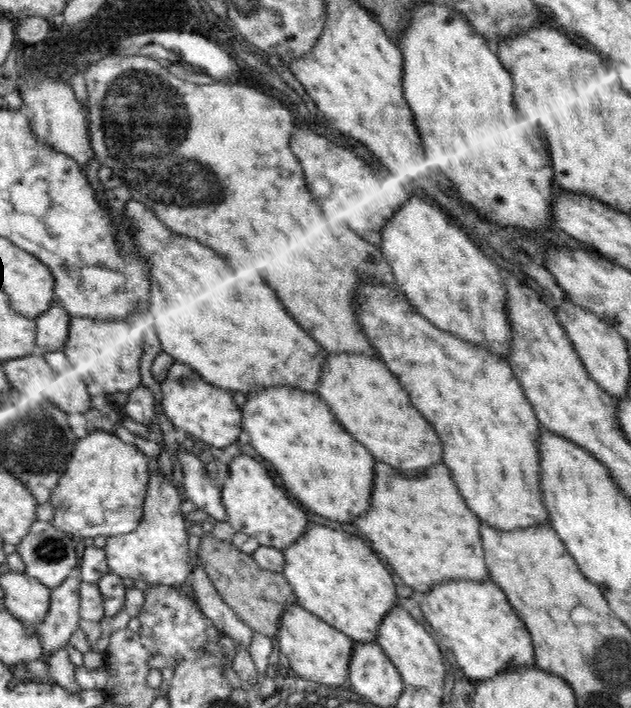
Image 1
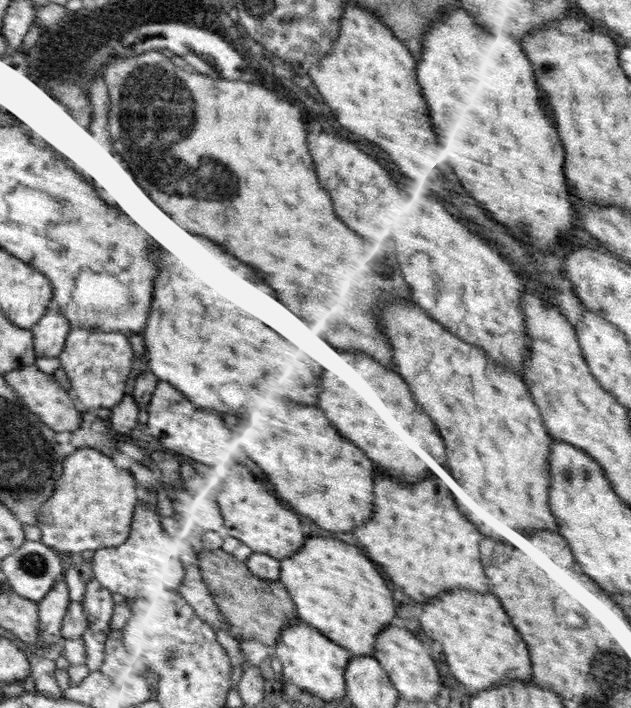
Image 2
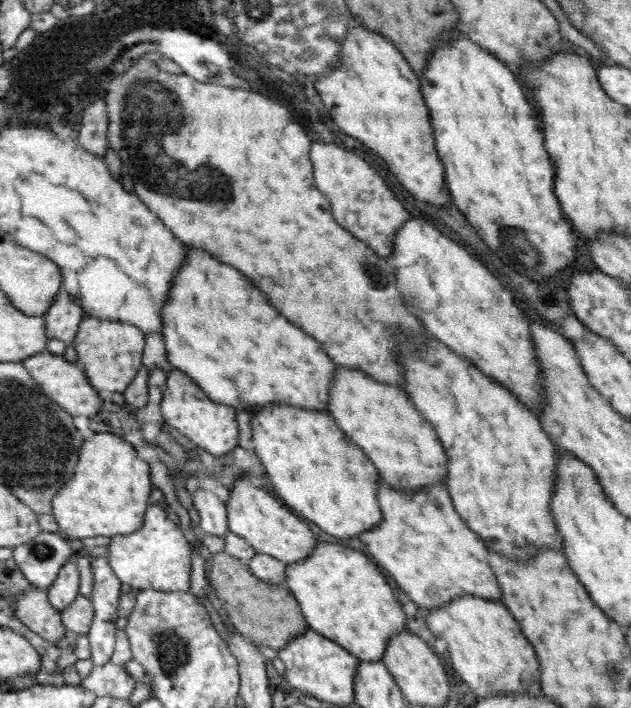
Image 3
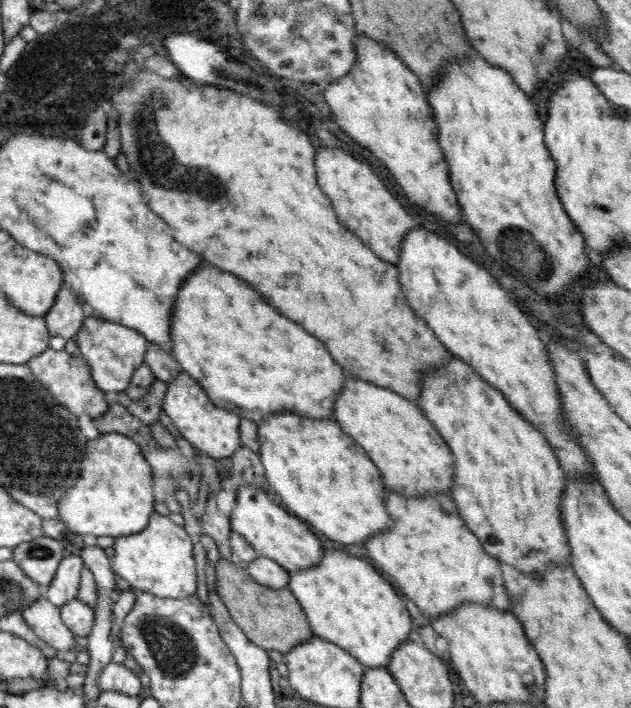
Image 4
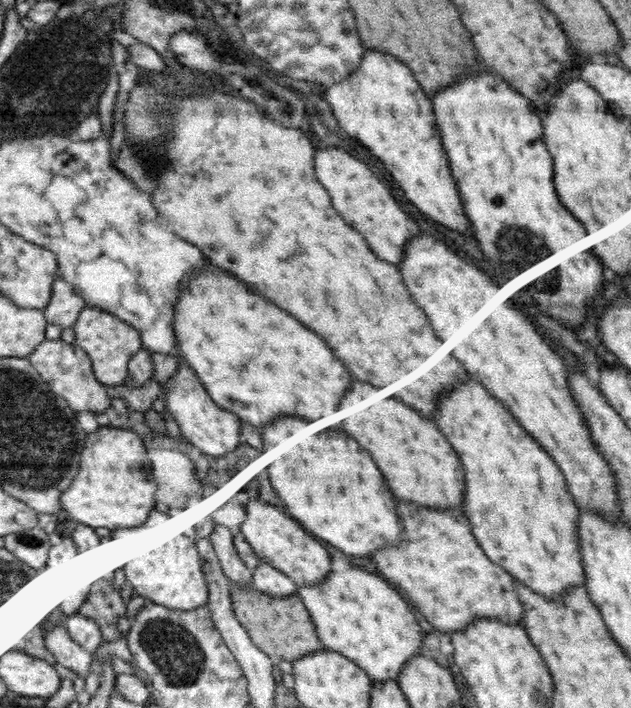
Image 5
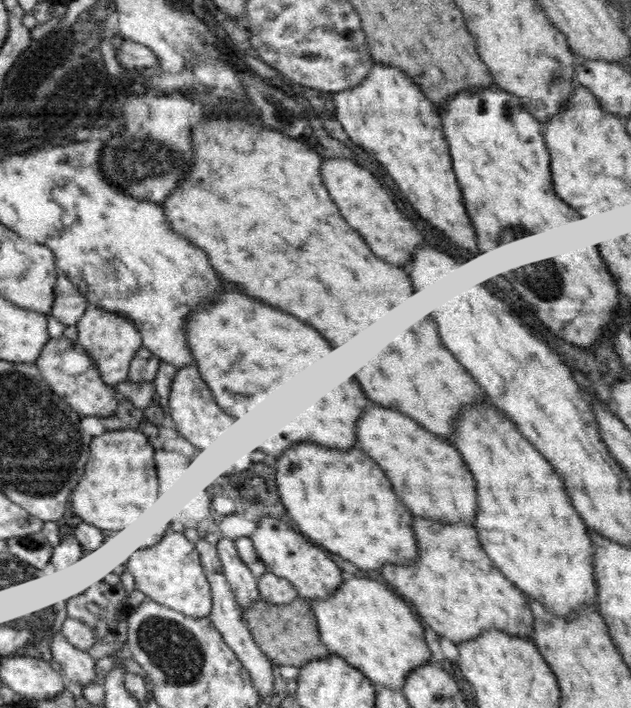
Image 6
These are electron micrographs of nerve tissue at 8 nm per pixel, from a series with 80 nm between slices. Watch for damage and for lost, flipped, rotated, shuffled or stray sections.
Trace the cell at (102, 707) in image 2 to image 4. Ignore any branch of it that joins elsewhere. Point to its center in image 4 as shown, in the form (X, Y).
(118, 678)

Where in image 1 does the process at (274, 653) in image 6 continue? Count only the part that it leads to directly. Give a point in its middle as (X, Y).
(260, 597)

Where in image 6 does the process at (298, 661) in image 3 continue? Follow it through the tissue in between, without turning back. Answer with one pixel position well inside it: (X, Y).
(330, 688)

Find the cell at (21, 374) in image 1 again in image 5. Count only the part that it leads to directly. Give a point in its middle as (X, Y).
(70, 373)

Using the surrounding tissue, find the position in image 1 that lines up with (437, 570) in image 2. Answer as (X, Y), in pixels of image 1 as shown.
(445, 566)

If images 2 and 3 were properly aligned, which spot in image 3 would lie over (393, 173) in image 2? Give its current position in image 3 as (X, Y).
(389, 176)

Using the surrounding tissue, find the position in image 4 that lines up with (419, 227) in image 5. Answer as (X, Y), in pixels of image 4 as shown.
(422, 231)

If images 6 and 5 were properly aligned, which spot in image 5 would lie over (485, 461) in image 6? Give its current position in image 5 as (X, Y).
(482, 455)

